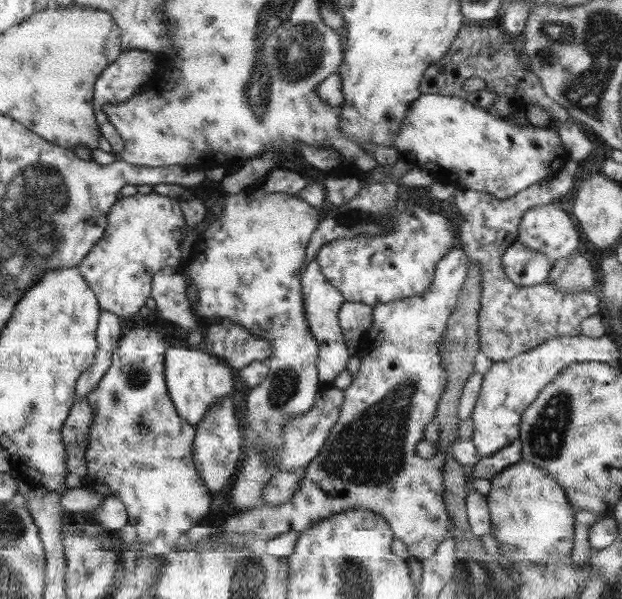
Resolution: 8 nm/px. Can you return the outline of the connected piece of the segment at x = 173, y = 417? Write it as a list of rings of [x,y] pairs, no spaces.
[[[132,329],[129,333],[123,335],[118,344],[118,347],[111,352],[111,364],[96,389],[86,395],[93,412],[95,413],[93,424],[87,441],[86,455],[84,455],[84,463],[86,463],[87,474],[85,477],[84,486],[90,488],[94,493],[97,493],[102,499],[107,497],[117,497],[124,505],[127,511],[127,522],[134,525],[137,531],[136,544],[151,543],[154,539],[159,537],[171,549],[174,545],[183,542],[185,533],[198,524],[198,521],[210,511],[211,495],[209,489],[206,487],[202,476],[198,473],[197,467],[194,466],[193,459],[193,441],[195,439],[195,427],[190,425],[185,419],[182,419],[176,411],[172,400],[170,399],[167,383],[165,380],[164,371],[164,354],[166,351],[166,341],[164,334],[158,331],[150,331],[150,329]]]

